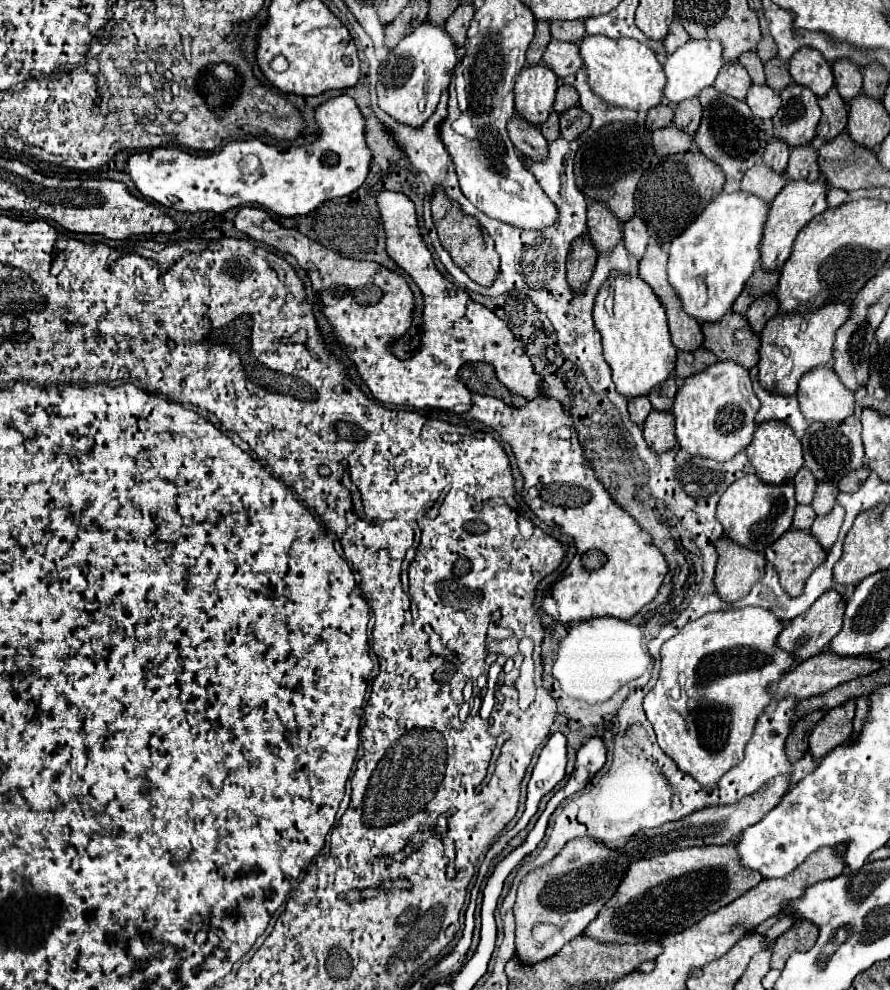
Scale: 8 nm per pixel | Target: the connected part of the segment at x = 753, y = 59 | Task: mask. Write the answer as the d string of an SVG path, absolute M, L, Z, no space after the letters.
M752 49L752 51L748 51L748 53L742 53L742 55L738 57L738 61L740 61L740 65L744 65L746 71L750 73L752 83L764 83L764 63L760 61L756 49Z

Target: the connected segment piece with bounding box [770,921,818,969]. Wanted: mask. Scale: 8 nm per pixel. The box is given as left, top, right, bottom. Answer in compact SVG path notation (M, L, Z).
M796 921L784 935L780 935L772 947L772 969L782 969L786 959L794 951L808 951L814 947L818 939L818 931L810 921Z

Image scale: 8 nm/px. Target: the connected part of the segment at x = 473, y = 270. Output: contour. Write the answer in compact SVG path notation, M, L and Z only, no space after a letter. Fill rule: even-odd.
M440 185L434 189L430 205L432 205L432 219L436 225L438 237L440 237L442 245L448 249L452 261L460 269L464 269L472 281L476 281L484 287L490 287L500 269L500 261L498 261L498 253L494 249L492 237L480 227L480 223L472 215L466 215L462 211L462 207L456 201L452 201Z

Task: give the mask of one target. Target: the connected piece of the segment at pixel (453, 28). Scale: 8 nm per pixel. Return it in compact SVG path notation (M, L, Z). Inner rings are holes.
M460 5L446 19L446 29L450 31L450 35L454 37L458 47L462 47L466 43L466 31L468 31L468 25L470 25L472 17L474 17L474 5Z

